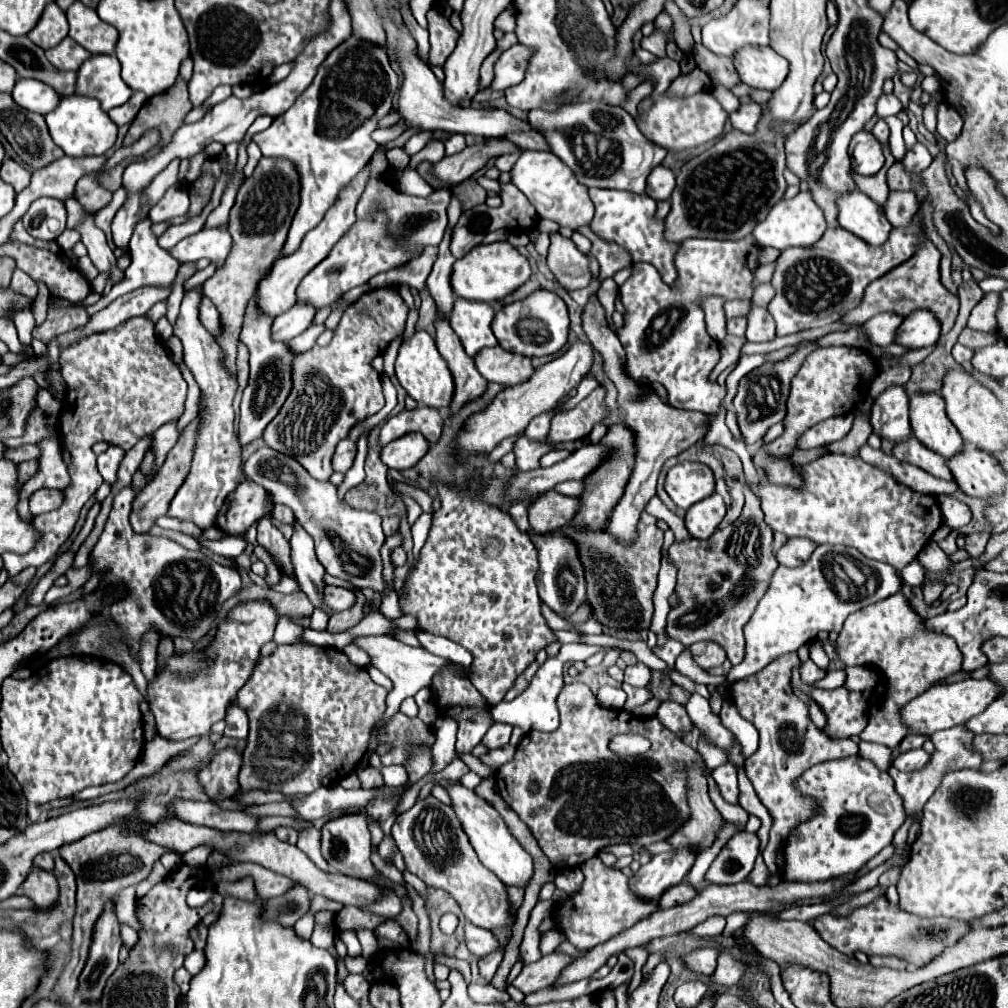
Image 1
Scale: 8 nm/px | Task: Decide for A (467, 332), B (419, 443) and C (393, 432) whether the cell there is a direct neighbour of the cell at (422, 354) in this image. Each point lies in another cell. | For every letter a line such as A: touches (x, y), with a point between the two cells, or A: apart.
A: apart
B: apart
C: touches (432, 407)

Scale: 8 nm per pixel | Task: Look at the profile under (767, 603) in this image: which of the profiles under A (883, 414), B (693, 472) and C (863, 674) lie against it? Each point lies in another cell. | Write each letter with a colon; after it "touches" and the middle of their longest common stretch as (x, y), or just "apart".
A: apart
B: apart
C: apart

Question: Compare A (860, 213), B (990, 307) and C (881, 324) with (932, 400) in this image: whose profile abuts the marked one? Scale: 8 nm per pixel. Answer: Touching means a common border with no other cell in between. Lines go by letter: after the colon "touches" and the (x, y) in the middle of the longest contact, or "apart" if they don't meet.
A: apart
B: apart
C: apart

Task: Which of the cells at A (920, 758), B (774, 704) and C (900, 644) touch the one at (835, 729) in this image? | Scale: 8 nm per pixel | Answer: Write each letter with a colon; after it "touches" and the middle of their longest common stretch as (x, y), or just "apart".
A: apart
B: touches (834, 738)
C: touches (867, 718)

